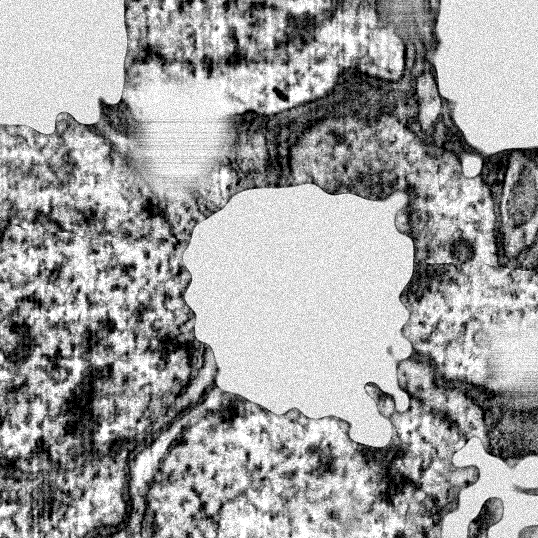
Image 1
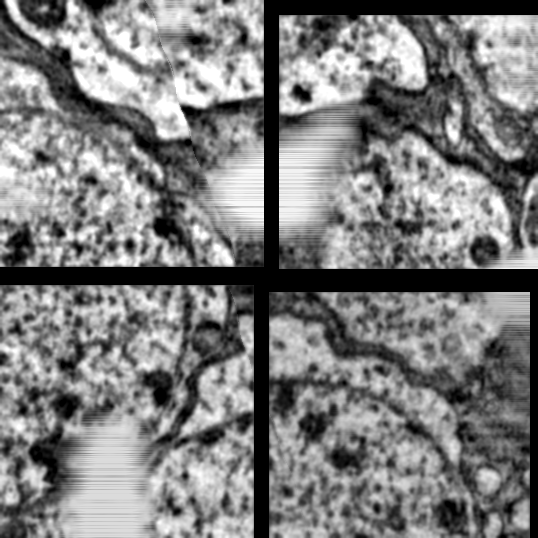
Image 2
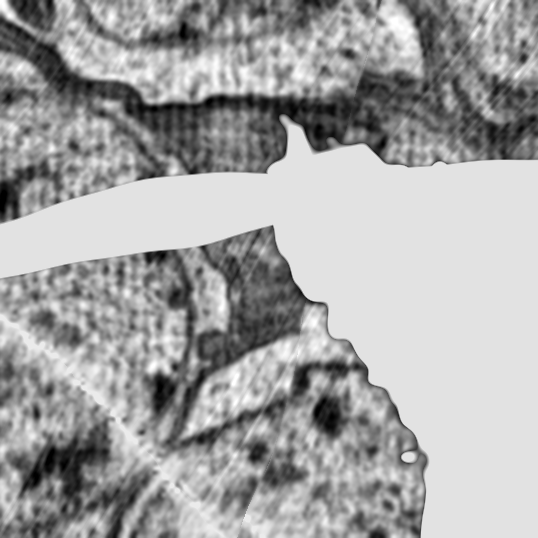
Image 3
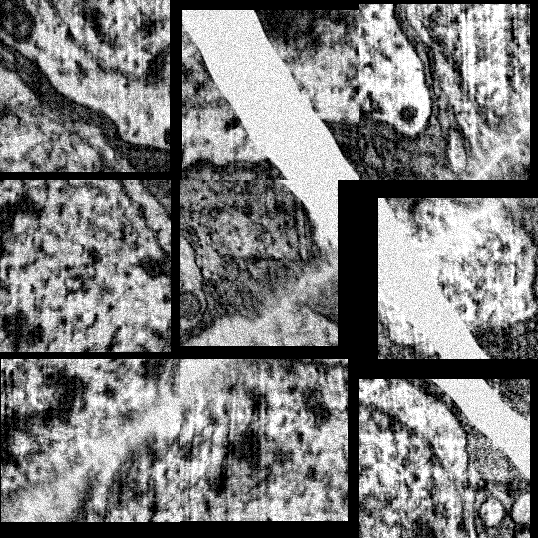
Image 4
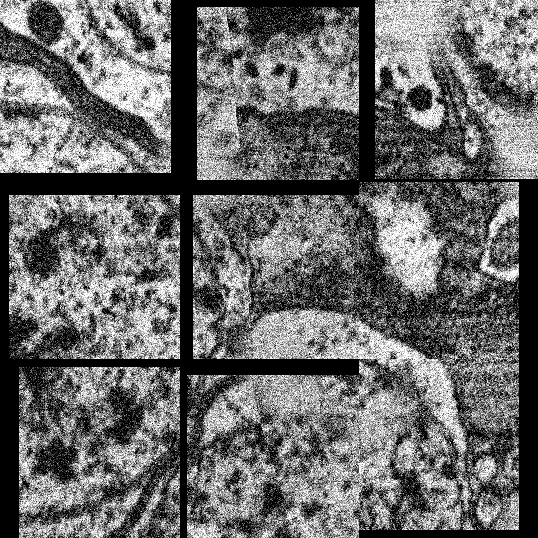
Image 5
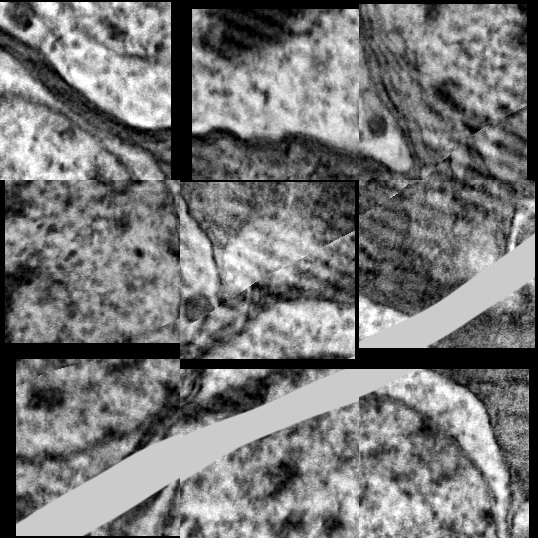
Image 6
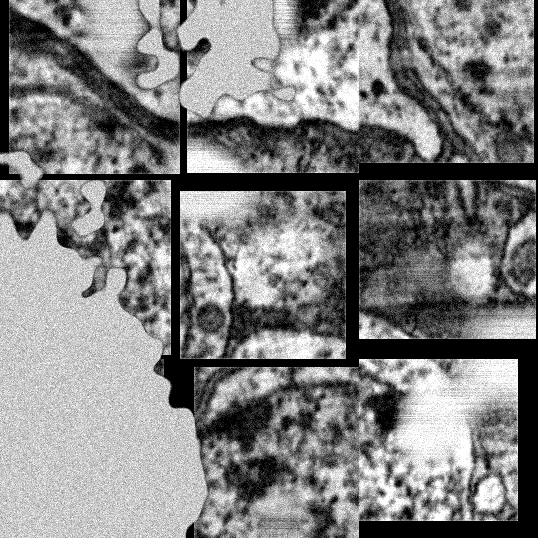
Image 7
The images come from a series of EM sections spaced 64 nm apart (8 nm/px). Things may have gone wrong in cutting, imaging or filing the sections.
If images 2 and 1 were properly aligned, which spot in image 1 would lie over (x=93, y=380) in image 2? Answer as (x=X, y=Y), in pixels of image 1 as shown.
(x=121, y=349)

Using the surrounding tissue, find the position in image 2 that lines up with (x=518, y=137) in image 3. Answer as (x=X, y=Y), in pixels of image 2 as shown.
(x=528, y=187)

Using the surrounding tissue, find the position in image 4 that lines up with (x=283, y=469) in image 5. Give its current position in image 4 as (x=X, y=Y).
(x=267, y=455)

